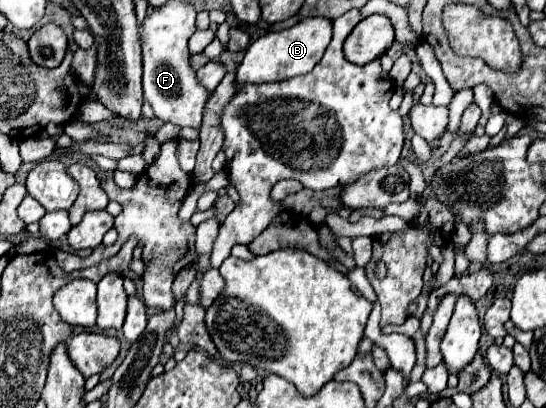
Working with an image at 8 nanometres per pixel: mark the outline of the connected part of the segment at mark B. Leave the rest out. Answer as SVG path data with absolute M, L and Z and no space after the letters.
M306 17L290 29L272 31L258 37L248 49L238 65L234 89L242 89L248 83L268 83L268 81L282 81L286 77L304 75L314 69L314 65L322 59L324 49L332 39L332 21L326 17Z

